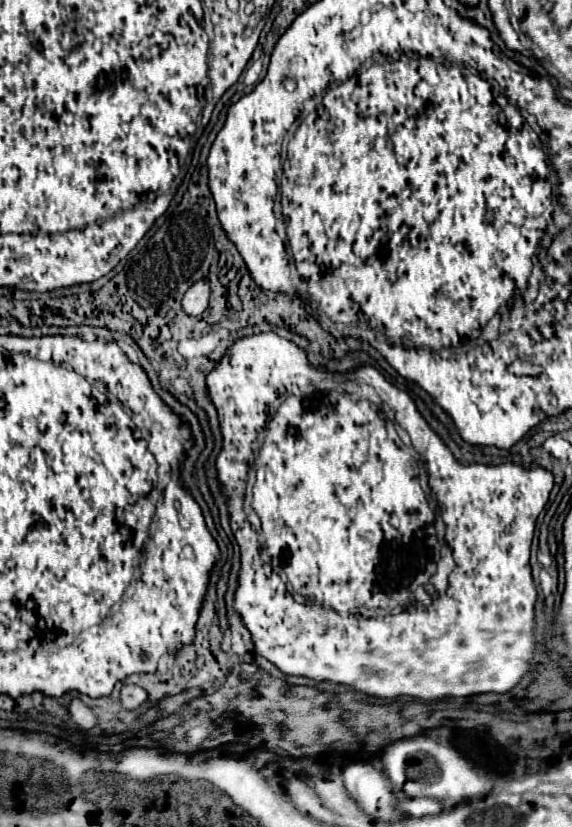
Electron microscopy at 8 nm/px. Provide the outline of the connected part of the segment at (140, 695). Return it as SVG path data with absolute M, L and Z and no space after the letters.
M126 685L122 689L122 705L126 709L138 709L140 705L144 705L148 701L148 693L144 689L140 689L138 685Z

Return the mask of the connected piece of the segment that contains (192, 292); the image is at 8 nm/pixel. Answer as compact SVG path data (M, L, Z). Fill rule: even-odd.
M206 281L194 283L194 285L186 291L186 295L184 295L184 299L182 299L182 309L184 309L184 313L188 313L188 315L202 315L202 313L206 311L206 307L208 307L208 297L210 297L210 287L208 287L208 283L206 283Z

